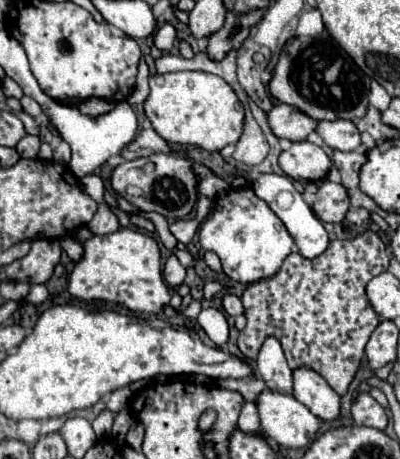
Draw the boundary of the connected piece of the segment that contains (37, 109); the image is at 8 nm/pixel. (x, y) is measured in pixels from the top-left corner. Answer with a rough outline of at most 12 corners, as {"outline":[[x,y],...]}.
{"outline":[[23,96],[21,104],[27,114],[41,118],[43,110],[31,96]]}

